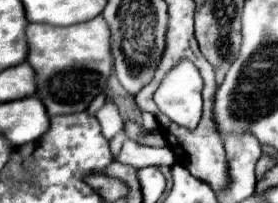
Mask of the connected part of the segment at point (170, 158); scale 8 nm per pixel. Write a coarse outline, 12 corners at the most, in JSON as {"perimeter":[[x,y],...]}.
{"perimeter":[[127,139],[115,157],[135,169],[175,163],[169,147]]}

